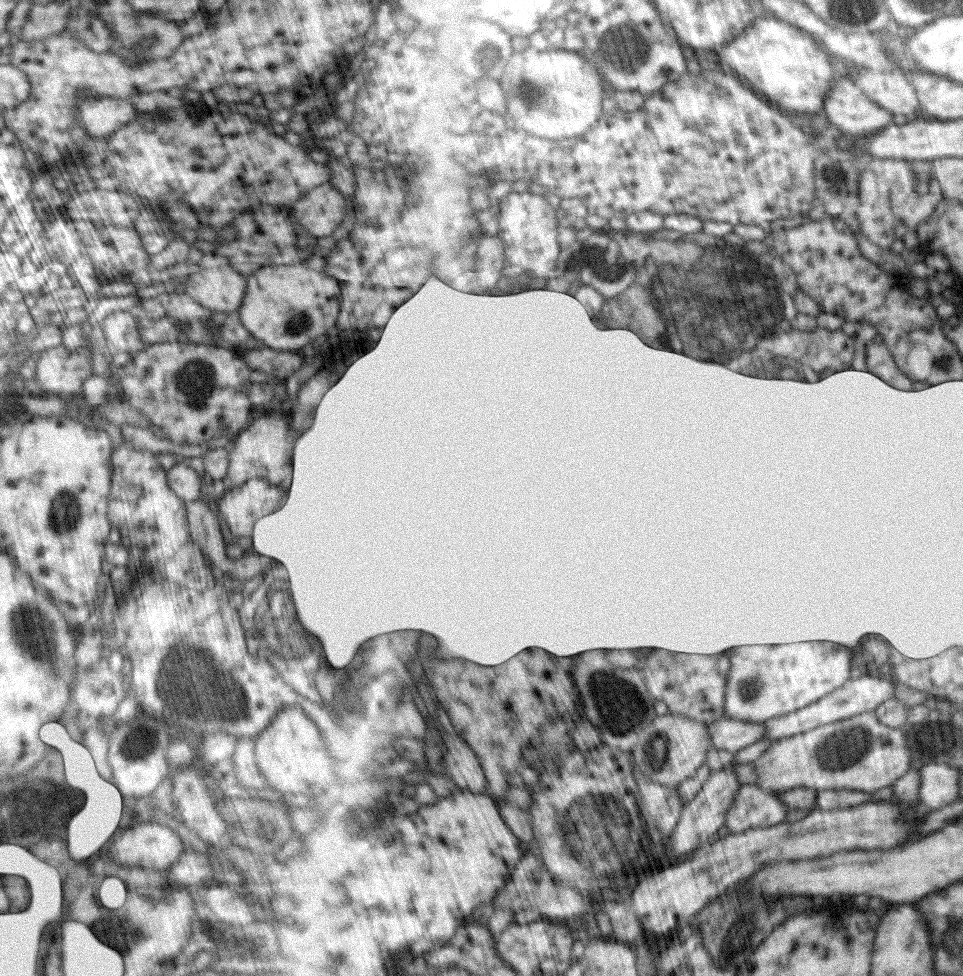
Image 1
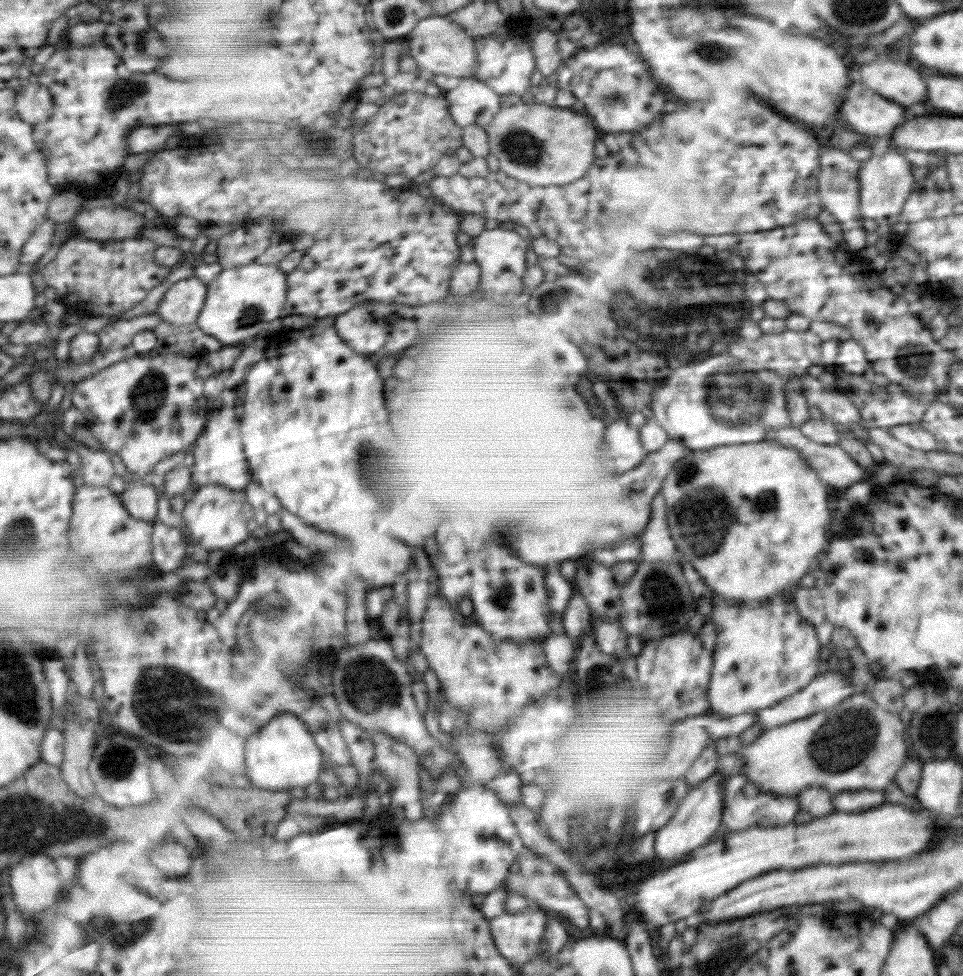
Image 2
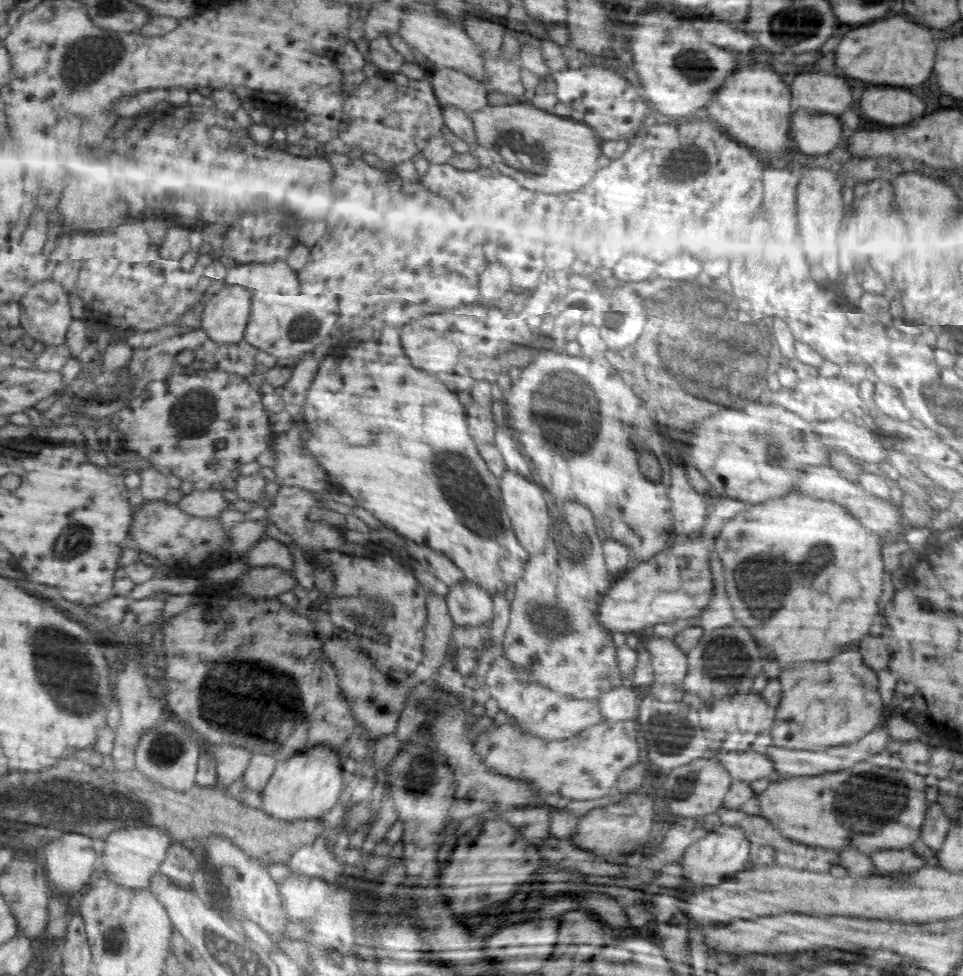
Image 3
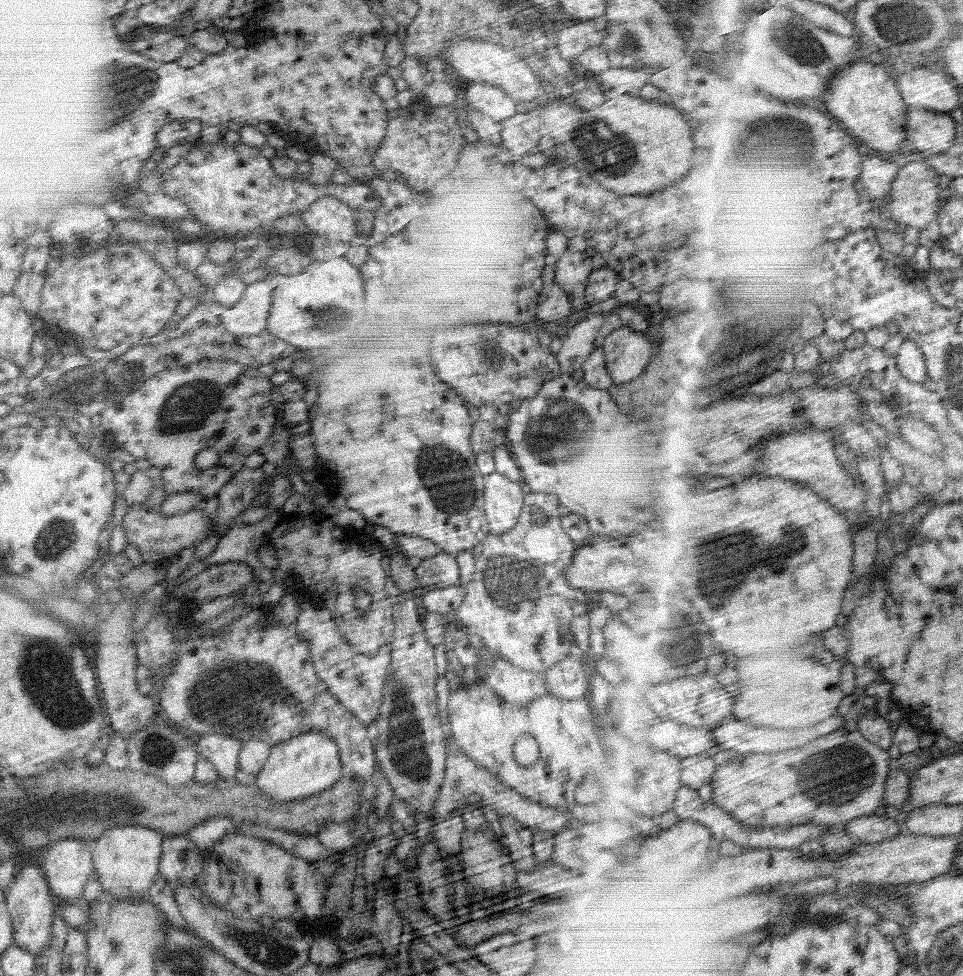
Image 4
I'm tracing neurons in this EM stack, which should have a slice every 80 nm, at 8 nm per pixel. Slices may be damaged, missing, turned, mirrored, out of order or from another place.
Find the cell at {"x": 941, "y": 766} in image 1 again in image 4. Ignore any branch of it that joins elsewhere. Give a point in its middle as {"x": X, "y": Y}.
{"x": 936, "y": 821}

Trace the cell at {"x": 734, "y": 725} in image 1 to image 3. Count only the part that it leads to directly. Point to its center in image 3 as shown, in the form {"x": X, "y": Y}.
{"x": 745, "y": 766}

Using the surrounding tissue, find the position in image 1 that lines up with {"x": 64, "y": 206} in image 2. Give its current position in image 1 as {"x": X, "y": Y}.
{"x": 44, "y": 190}

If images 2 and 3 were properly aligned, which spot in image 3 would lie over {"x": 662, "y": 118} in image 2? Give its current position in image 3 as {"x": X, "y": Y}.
{"x": 650, "y": 127}

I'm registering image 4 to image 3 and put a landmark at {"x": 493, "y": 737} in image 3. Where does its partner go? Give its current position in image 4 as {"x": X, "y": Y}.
{"x": 463, "y": 703}

